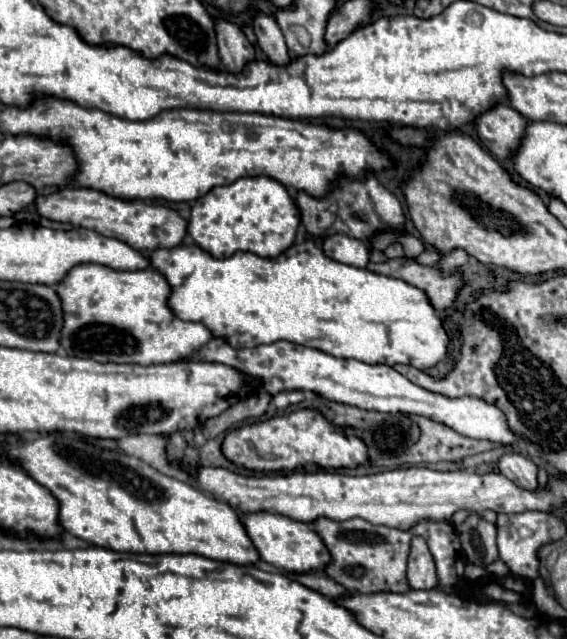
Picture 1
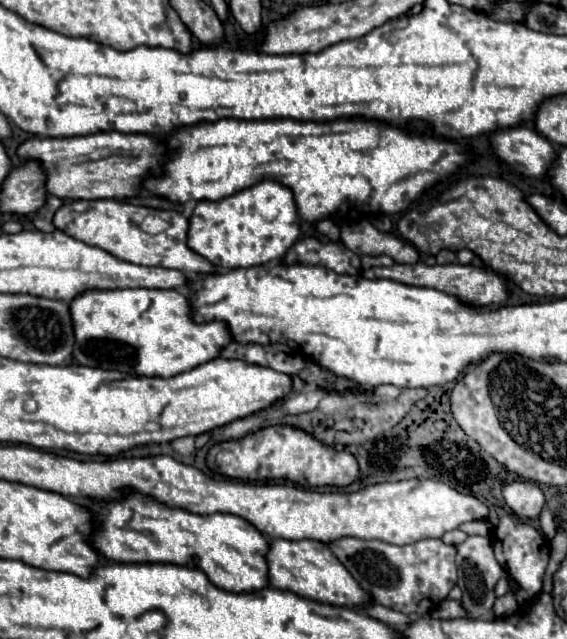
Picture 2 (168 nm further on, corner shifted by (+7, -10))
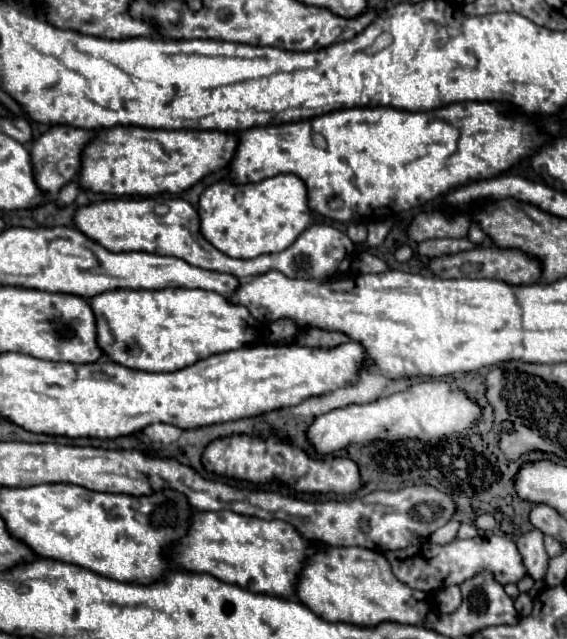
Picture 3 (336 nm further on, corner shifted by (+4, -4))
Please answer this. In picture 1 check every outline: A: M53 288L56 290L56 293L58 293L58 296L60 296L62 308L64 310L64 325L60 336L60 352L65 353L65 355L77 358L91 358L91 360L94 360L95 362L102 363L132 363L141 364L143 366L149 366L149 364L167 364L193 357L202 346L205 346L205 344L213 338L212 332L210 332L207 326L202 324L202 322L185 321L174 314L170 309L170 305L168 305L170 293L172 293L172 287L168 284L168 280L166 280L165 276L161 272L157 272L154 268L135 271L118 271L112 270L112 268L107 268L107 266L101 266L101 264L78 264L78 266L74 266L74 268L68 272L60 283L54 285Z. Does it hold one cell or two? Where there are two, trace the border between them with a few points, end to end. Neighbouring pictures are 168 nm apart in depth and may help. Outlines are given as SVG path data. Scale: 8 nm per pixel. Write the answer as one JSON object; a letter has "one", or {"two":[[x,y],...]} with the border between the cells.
{"A":"one"}

